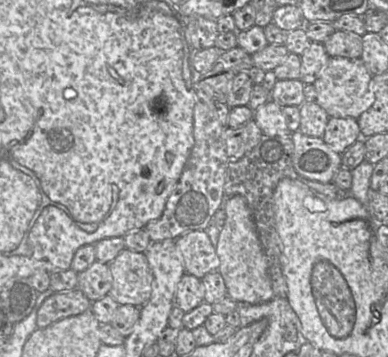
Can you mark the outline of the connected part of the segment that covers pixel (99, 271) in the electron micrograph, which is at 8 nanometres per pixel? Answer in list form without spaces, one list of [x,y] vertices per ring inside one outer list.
[[[95,261],[84,271],[78,273],[77,288],[87,298],[94,302],[110,293],[112,287],[112,275],[109,264]]]

